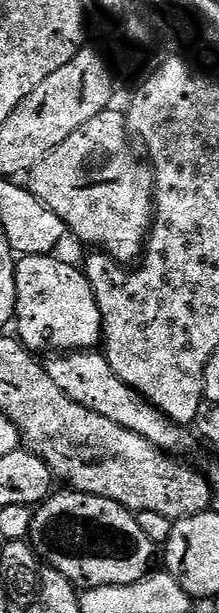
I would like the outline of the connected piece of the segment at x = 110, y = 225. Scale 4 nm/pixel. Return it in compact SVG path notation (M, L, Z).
M115 110L97 113L93 121L85 121L77 133L65 137L29 172L29 190L61 217L72 236L131 265L145 250L153 218L153 175L131 148L126 114Z

